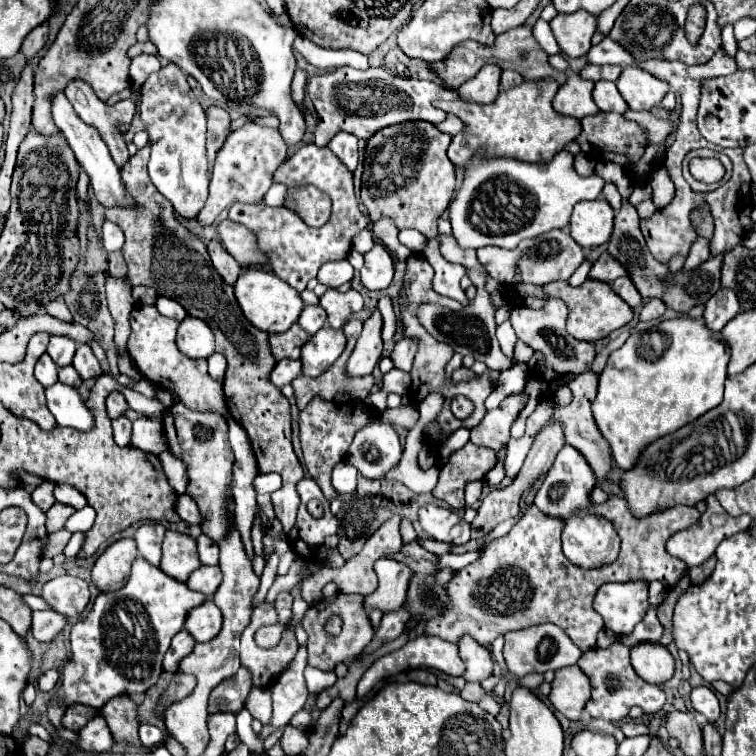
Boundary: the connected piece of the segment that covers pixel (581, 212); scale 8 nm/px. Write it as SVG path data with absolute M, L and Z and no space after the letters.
M605 199L583 201L573 207L571 215L571 237L583 247L603 245L613 231L613 209Z

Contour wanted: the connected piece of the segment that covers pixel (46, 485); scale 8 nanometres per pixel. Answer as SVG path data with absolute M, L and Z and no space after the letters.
M43 481L43 485L39 485L35 491L33 491L33 495L31 495L31 499L33 499L33 503L41 509L41 511L49 511L49 507L55 503L55 497L53 497L53 483L49 483L49 481Z

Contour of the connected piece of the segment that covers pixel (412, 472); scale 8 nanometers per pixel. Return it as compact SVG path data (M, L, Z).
M417 423L405 441L405 451L403 451L403 459L401 463L391 471L391 475L387 477L389 481L401 481L403 485L407 485L411 491L415 493L431 493L437 485L437 471L423 471L417 463L417 455L423 447L423 427L421 423Z

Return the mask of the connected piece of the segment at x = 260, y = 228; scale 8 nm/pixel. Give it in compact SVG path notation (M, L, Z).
M315 143L303 145L295 155L291 155L277 171L275 181L285 183L287 187L301 187L301 185L313 185L319 191L327 193L331 199L331 217L329 221L315 229L309 227L301 215L289 207L267 207L267 205L247 205L247 203L235 203L229 209L229 219L245 225L251 229L257 237L259 251L267 257L271 271L287 281L297 291L303 291L307 281L313 279L319 271L319 267L327 261L341 261L349 255L353 247L353 237L363 231L369 223L369 219L357 209L357 199L353 191L353 173L343 167L341 159L331 153L329 147L317 147Z

